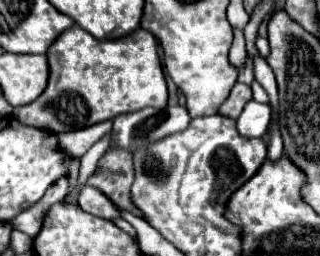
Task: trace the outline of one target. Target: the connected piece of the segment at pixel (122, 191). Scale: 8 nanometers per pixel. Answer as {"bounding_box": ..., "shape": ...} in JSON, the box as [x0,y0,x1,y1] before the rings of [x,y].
{"bounding_box":[86,146,138,216],"shape":[[[110,146],[110,150],[98,160],[96,172],[86,184],[102,190],[114,204],[130,210],[138,216],[138,210],[130,206],[130,182],[134,182],[134,168],[128,150]]]}

